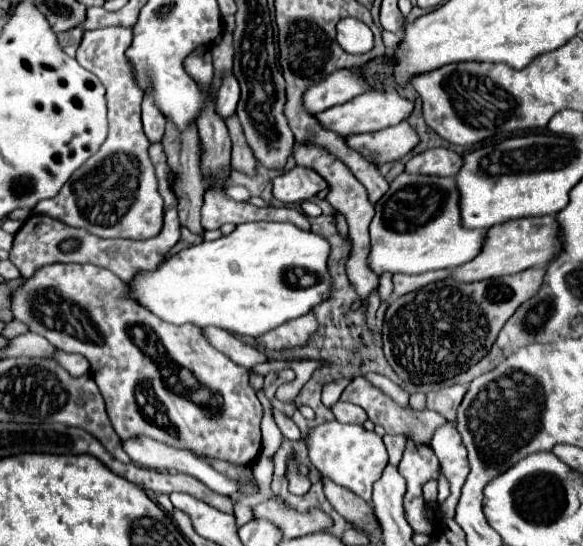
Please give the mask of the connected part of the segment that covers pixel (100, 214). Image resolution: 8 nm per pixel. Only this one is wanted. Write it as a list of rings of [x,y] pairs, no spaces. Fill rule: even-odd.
[[[102,27],[86,31],[76,51],[76,61],[96,73],[106,87],[108,99],[108,137],[102,147],[72,173],[60,193],[44,199],[34,207],[34,213],[50,215],[66,225],[84,227],[98,237],[124,235],[126,239],[148,239],[160,233],[164,207],[158,195],[158,181],[148,157],[150,141],[142,131],[140,103],[144,91],[140,89],[126,49],[132,43],[132,27]]]

